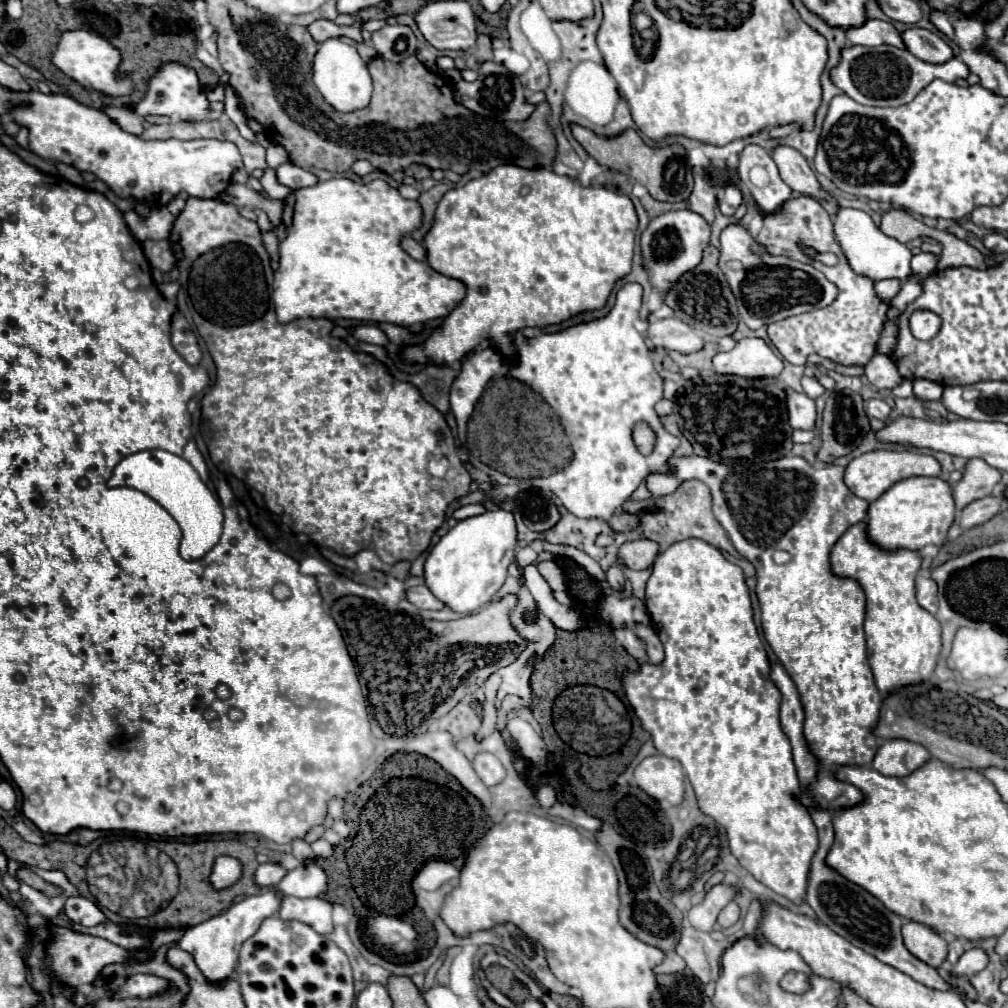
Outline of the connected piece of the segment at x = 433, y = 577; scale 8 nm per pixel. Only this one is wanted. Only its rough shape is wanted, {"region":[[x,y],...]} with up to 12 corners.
{"region":[[514,514],[460,520],[430,550],[426,586],[484,608],[514,562]]}

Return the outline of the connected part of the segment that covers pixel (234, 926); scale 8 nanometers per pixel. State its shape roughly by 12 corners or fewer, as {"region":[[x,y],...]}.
{"region":[[276,888],[188,928],[178,946],[208,980],[234,974],[242,942],[280,910]]}

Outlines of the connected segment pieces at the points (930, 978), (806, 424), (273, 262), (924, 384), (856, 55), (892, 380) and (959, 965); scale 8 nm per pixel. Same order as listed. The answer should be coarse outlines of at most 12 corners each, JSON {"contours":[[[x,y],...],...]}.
{"contours":[[[832,816],[820,848],[806,902],[822,924],[916,982],[950,990],[902,944],[902,918],[826,864]],[[788,392],[788,422],[812,430],[816,404],[802,392]],[[264,234],[264,246],[270,254],[272,270],[278,268],[278,238]],[[914,380],[914,394],[932,402],[942,398],[942,384]],[[850,46],[832,82],[866,106],[902,106],[932,80],[968,78],[894,46]],[[872,356],[864,366],[868,382],[892,390],[904,380],[892,358]],[[974,948],[960,956],[950,976],[972,976],[984,970],[988,958]]]}

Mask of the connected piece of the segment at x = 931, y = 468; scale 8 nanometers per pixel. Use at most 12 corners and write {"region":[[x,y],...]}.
{"region":[[880,449],[850,460],[846,486],[874,502],[912,476],[940,476],[934,456]]}

